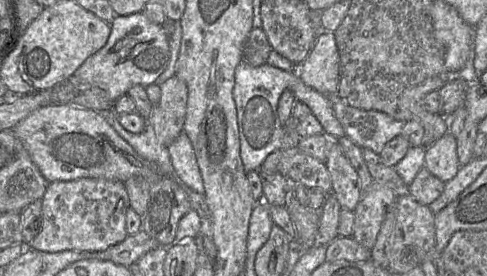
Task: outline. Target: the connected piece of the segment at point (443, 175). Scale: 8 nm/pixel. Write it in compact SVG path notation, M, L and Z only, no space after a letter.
M448 132L426 147L424 166L444 183L453 179L461 166L457 154L457 138Z

